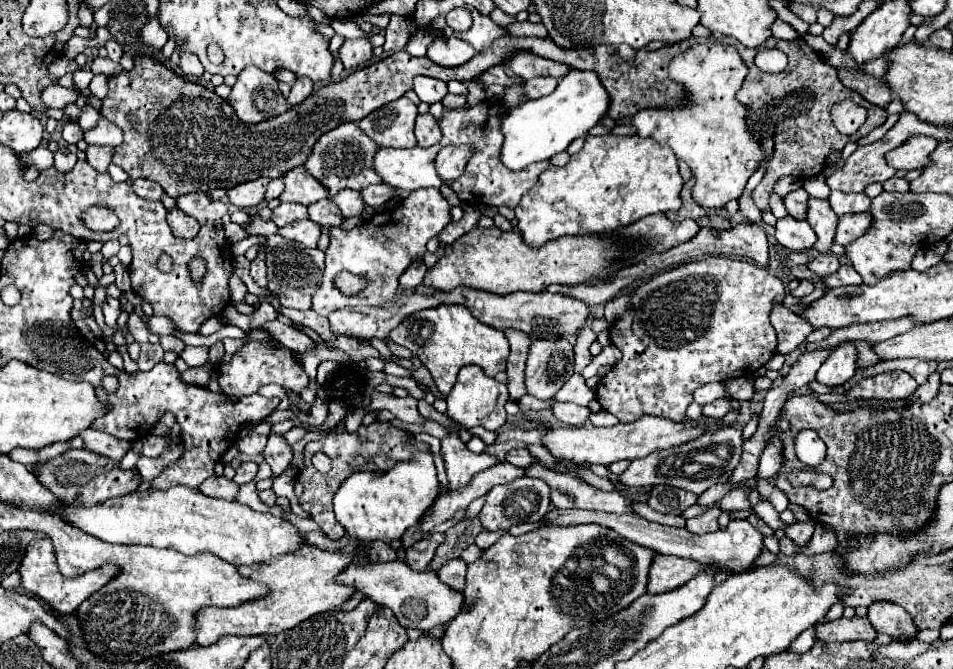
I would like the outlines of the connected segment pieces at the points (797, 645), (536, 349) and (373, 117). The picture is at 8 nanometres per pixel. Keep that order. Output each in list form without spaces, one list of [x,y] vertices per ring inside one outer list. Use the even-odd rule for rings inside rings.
[[[813,628],[811,630],[805,630],[805,632],[801,632],[795,640],[793,640],[793,644],[789,646],[789,650],[793,650],[793,652],[807,652],[811,646],[813,646]]]
[[[539,338],[529,348],[525,366],[527,394],[551,400],[573,376],[573,344],[565,338]]]
[[[399,98],[359,122],[359,128],[379,146],[413,148],[415,146],[415,116],[417,106],[409,98]]]

